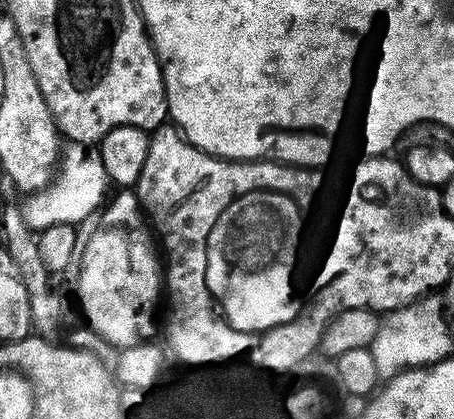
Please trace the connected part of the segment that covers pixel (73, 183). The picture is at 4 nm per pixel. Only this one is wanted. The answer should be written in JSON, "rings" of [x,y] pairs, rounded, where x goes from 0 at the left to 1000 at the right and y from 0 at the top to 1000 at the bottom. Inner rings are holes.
{"rings":[[[148,344],[115,437],[51,477],[51,518],[64,544],[84,556],[126,530],[174,535],[172,527],[194,520],[218,494],[236,446],[242,446],[242,430],[218,368],[187,344]]]}

